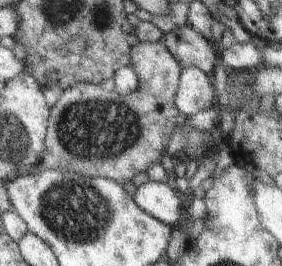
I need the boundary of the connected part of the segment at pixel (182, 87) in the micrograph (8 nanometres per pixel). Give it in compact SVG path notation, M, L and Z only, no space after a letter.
M188 67L182 69L174 103L183 117L197 115L209 109L217 101L212 75Z

